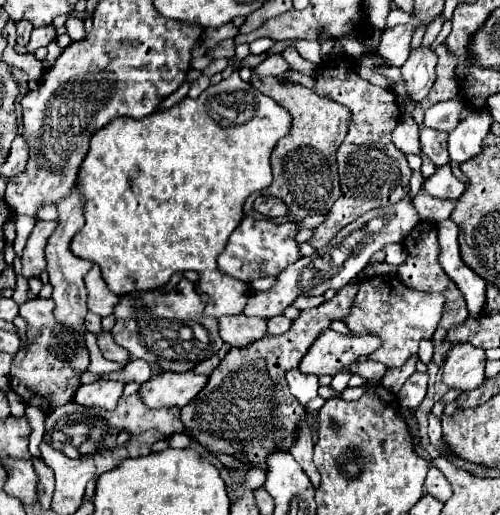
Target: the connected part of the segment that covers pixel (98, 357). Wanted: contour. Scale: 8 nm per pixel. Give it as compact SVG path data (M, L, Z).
M86 332L84 338L86 341L87 348L90 352L90 365L88 367L89 371L98 375L102 375L106 373L119 371L123 369L128 363L126 362L122 364L106 360L103 357L99 347L97 346L96 337L92 333Z

